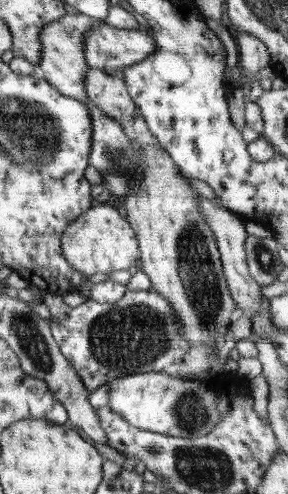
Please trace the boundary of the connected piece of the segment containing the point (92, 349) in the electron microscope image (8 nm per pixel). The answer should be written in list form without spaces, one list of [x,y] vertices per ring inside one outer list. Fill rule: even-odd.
[[[152,288],[148,291],[125,290],[123,296],[113,304],[87,298],[73,308],[63,301],[63,296],[49,293],[46,293],[44,303],[50,308],[49,321],[53,338],[90,393],[114,378],[144,372],[162,372],[173,378],[192,380],[195,374],[211,370],[217,364],[218,355],[214,352],[214,346],[206,342],[199,346],[190,344],[180,332],[178,318],[169,303]]]

